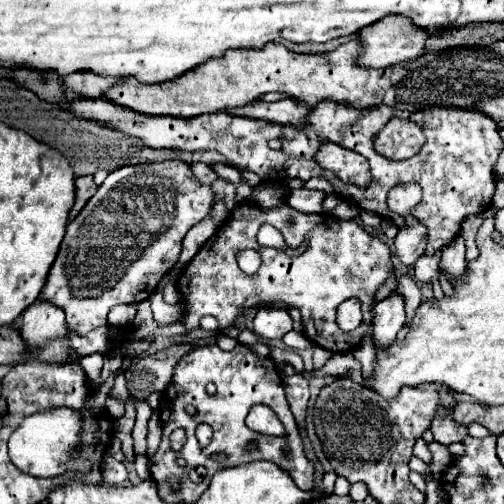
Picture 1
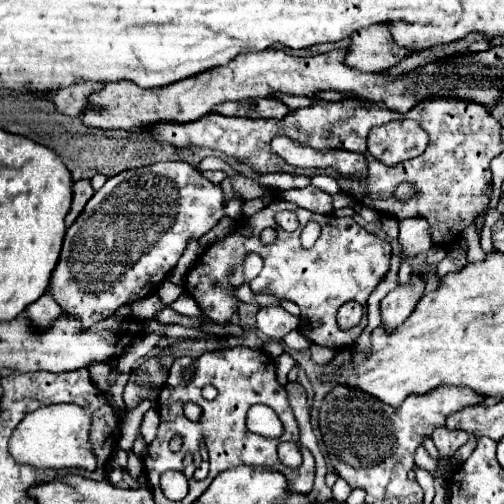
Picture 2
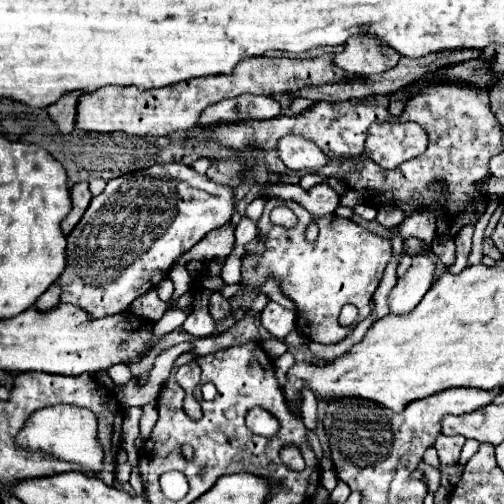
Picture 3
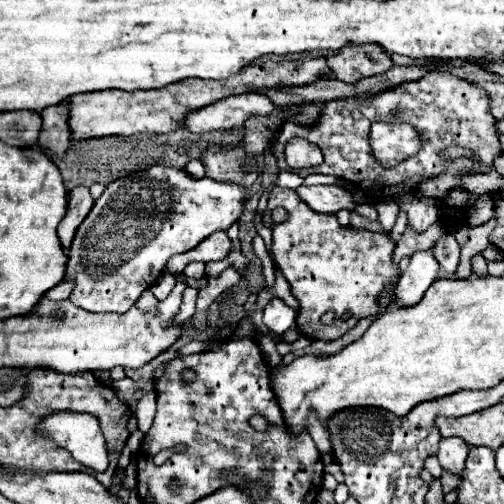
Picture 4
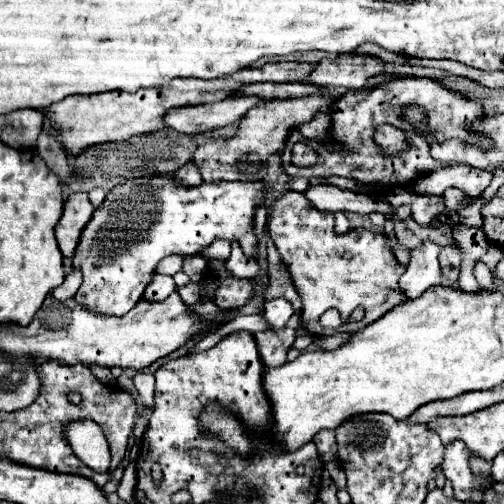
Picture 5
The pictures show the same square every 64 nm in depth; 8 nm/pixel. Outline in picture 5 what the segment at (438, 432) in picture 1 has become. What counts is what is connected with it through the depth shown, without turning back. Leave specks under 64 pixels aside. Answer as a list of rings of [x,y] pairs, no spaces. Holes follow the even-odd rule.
[[[452,440],[444,446],[444,458],[442,458],[442,470],[446,478],[454,486],[454,498],[458,500],[476,500],[480,498],[482,482],[476,480],[468,466],[468,448],[462,440]]]

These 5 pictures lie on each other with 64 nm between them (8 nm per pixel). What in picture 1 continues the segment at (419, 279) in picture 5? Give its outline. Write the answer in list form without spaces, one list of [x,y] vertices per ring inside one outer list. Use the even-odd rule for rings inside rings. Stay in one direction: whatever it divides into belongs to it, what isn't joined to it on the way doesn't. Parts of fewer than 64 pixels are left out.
[[[398,292],[380,300],[374,310],[374,318],[370,322],[372,328],[372,344],[374,348],[388,348],[396,340],[396,332],[400,332],[404,324],[404,296]]]

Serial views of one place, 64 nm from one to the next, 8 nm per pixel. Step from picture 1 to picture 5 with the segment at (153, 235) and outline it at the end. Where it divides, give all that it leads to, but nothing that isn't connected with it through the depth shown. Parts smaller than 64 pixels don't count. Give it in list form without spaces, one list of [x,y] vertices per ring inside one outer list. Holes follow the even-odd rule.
[[[152,172],[116,184],[84,226],[74,252],[72,270],[82,270],[84,276],[74,300],[90,312],[124,316],[142,298],[158,262],[170,254],[196,254],[214,238],[238,238],[246,256],[252,256],[258,238],[252,234],[250,222],[254,208],[262,202],[262,182],[182,186],[176,176]]]

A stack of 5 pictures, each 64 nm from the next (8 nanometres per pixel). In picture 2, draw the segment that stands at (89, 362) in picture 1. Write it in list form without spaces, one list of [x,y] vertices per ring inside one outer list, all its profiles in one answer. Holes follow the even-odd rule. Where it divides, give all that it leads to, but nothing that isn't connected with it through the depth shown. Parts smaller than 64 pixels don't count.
[[[96,362],[96,364],[90,364],[88,366],[88,372],[90,372],[90,378],[94,380],[94,384],[100,388],[100,390],[108,390],[108,366],[104,362]]]

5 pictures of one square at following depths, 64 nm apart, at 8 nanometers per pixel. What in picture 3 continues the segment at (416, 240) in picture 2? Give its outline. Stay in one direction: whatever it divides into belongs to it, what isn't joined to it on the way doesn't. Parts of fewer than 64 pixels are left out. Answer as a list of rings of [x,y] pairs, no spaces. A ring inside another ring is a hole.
[[[416,212],[416,216],[406,216],[400,222],[400,234],[402,240],[410,240],[410,238],[418,238],[424,246],[432,246],[434,240],[434,216],[432,212]]]

